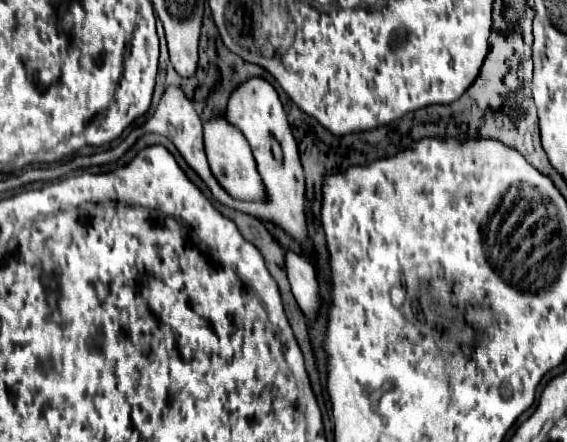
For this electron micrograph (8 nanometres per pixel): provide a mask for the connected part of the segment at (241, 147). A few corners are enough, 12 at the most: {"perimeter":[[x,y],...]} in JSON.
{"perimeter":[[224,115],[202,123],[216,181],[234,197],[262,199],[252,151]]}

